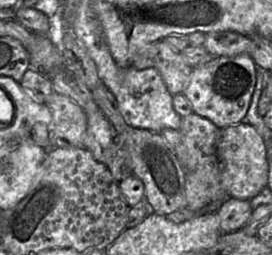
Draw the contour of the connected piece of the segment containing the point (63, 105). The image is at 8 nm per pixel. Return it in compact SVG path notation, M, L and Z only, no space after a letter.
M53 92L44 102L52 114L48 129L49 146L84 148L87 115L71 98Z

